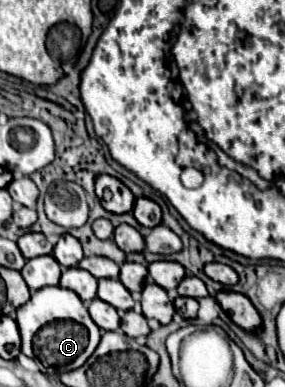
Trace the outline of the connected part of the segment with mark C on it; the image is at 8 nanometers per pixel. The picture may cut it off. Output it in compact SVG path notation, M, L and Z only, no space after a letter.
M44 286L42 290L36 290L30 300L16 310L16 324L22 336L22 352L28 356L36 354L44 366L54 366L56 370L80 368L100 342L98 326L92 322L87 306L82 304L78 294L60 286Z

